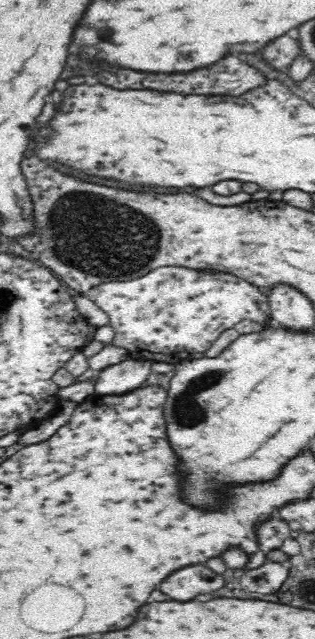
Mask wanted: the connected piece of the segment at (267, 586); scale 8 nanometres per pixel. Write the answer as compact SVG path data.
M267 560L259 568L247 570L241 578L239 584L247 592L259 592L259 594L273 594L277 592L283 582L287 580L289 564L281 562L271 562Z

